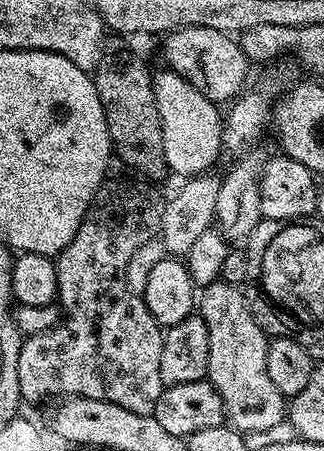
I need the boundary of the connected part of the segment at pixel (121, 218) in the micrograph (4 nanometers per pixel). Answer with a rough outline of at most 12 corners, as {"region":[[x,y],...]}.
{"region":[[102,185],[56,255],[69,315],[19,352],[22,399],[152,414],[162,326],[123,281],[158,237]]}

